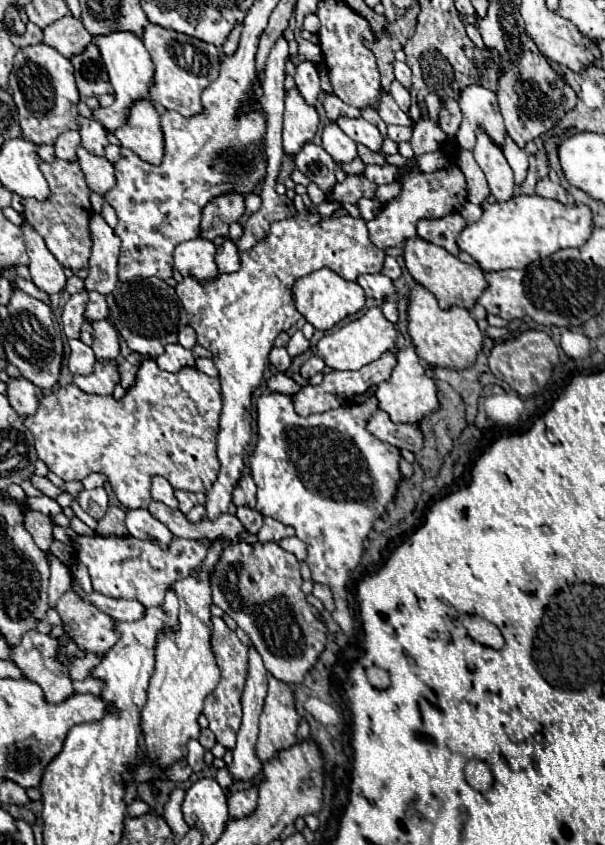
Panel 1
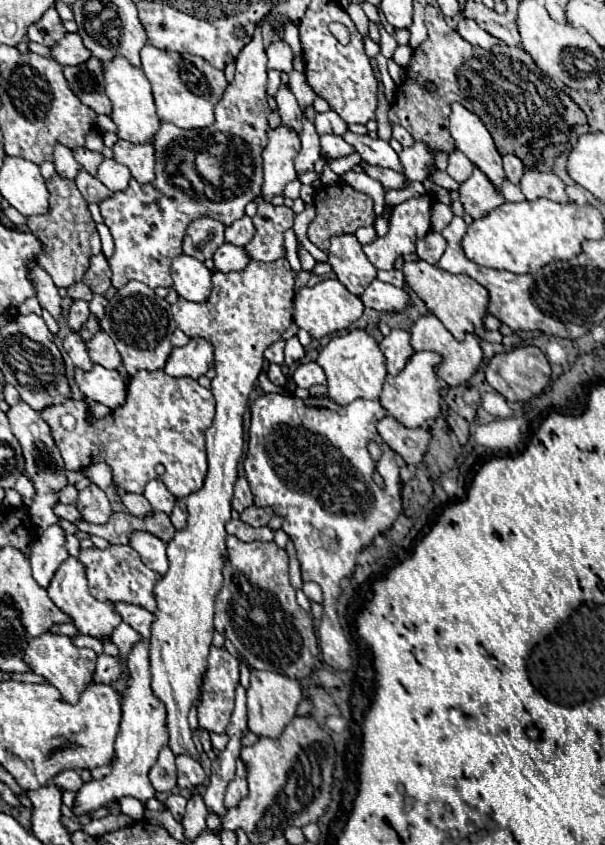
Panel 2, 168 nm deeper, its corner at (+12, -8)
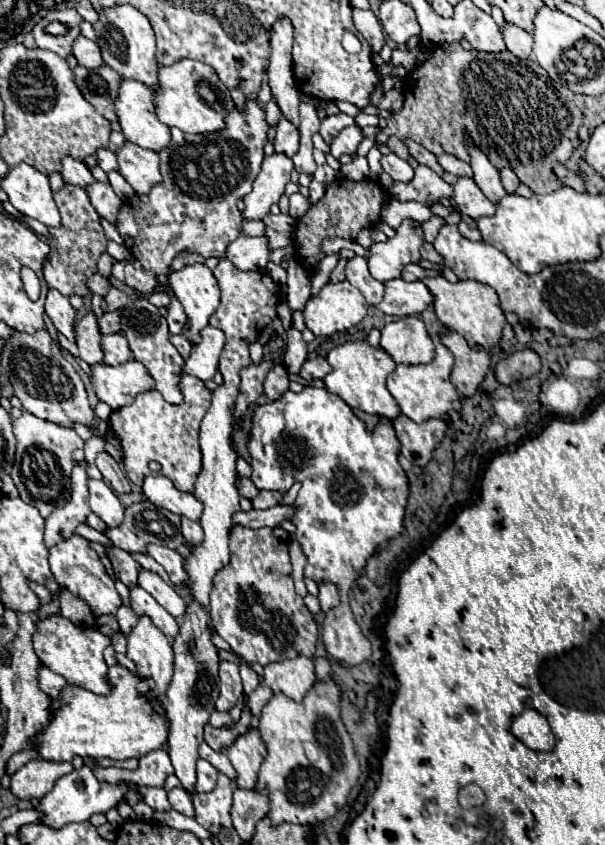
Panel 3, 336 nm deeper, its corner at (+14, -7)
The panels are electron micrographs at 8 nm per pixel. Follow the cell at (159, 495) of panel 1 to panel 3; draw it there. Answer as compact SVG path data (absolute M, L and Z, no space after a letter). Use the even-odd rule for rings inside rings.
M151 475L143 483L143 495L147 501L151 501L157 507L165 507L171 513L189 517L197 521L201 517L201 503L191 493L181 493L173 487L173 483L167 477Z

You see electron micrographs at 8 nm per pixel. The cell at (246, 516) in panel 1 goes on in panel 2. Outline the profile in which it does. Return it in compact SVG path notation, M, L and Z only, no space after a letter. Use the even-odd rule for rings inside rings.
M249 506L249 508L245 508L243 510L243 514L241 514L241 520L243 522L247 522L247 524L251 524L251 526L263 526L263 524L269 524L269 520L275 516L275 510L271 508L271 506Z

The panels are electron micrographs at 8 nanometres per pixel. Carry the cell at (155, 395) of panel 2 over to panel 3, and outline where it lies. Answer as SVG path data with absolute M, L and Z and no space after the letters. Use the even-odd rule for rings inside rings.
M181 373L179 387L183 393L183 403L179 405L167 403L161 393L153 389L143 391L131 405L121 407L109 415L109 433L119 439L123 449L123 469L129 481L137 487L143 485L147 475L155 475L149 469L149 461L157 461L161 465L159 475L171 479L173 485L183 493L193 491L193 483L201 471L199 425L205 417L205 411L209 409L211 391L201 379L187 373Z

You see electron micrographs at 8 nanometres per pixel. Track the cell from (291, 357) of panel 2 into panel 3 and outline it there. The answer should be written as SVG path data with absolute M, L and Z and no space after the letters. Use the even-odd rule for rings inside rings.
M289 329L287 331L287 341L285 341L287 349L285 349L285 357L283 357L283 365L289 373L299 373L303 361L307 359L307 343L301 339L301 333L297 329Z

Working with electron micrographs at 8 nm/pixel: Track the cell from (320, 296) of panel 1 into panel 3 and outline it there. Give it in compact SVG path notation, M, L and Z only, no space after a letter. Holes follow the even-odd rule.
M349 281L327 283L303 307L305 325L317 337L329 337L337 331L351 329L361 323L365 315L365 299Z

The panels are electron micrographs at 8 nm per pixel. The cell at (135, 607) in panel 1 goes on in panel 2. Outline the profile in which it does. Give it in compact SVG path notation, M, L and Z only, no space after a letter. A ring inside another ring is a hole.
M115 604L117 612L121 614L121 618L135 628L145 640L151 636L151 624L155 620L155 614L151 614L149 610L145 610L143 606L135 606L135 604Z

